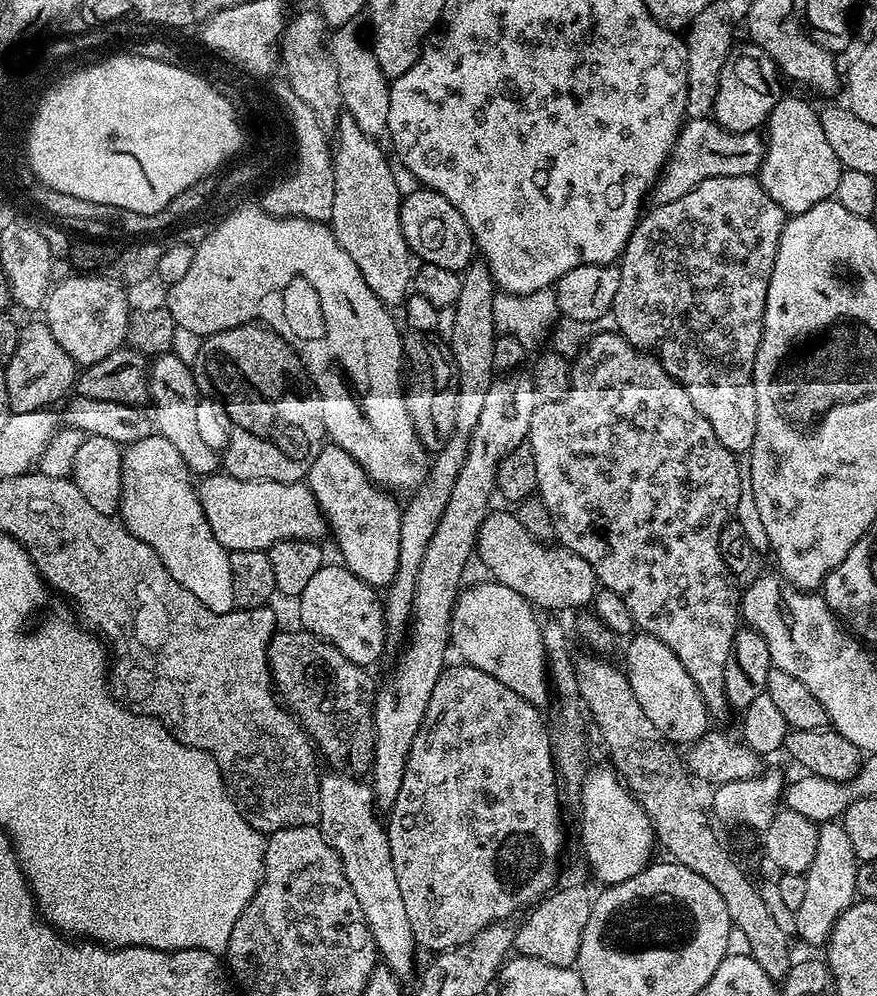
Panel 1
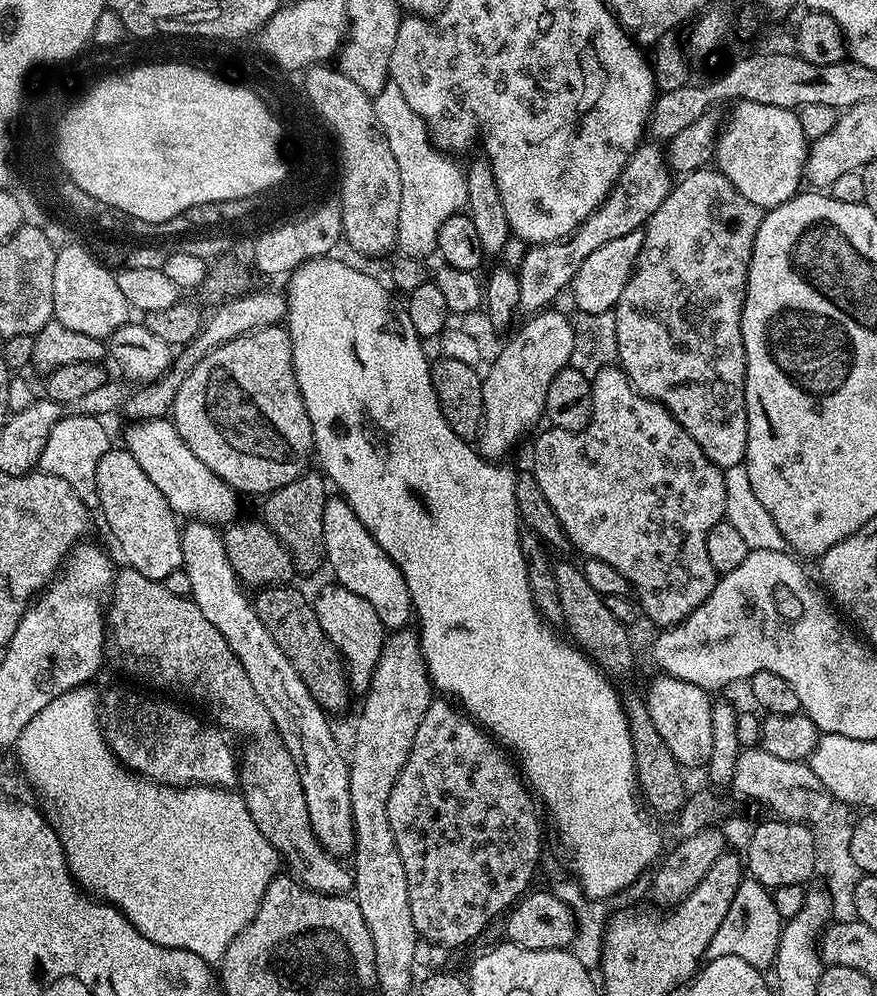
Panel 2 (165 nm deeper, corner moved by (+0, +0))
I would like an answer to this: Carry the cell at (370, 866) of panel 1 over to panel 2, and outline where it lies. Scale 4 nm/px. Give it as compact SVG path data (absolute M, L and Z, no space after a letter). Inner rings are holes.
M189 519L183 525L180 541L182 542L182 558L184 559L182 570L190 578L190 598L206 614L206 619L213 624L226 638L230 650L242 662L242 670L246 670L246 678L250 678L250 686L254 686L254 694L262 698L262 706L270 710L270 718L290 754L296 759L296 765L300 768L300 781L302 790L306 794L306 810L310 814L310 826L318 838L318 842L330 853L333 858L348 858L356 851L356 839L354 838L354 814L350 808L350 774L348 773L349 757L340 749L336 736L332 733L332 724L329 713L306 690L306 682L294 670L294 662L282 654L282 646L274 642L270 630L258 618L253 601L244 597L245 589L237 580L234 570L230 566L230 558L226 558L224 541L217 525L207 524L204 520Z

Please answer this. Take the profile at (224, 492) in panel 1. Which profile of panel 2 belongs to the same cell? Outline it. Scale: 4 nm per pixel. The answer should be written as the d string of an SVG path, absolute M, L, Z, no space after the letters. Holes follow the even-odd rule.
M171 419L141 420L127 425L124 432L123 447L142 466L146 478L158 486L162 498L170 502L172 511L180 518L204 520L207 524L227 526L241 515L240 500L236 489L232 488L206 462L194 458L190 446L182 442L176 425ZM240 499L240 500L239 500ZM240 512L240 513L239 513Z

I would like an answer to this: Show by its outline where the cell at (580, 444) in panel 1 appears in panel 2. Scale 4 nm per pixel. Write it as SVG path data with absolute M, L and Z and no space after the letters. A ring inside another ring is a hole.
M619 366L606 367L596 376L591 377L591 381L592 417L590 422L581 432L567 432L561 428L549 427L548 432L542 433L536 440L536 449L532 452L530 468L536 477L538 486L542 486L542 494L546 494L546 502L550 502L554 514L558 514L558 522L562 522L562 530L566 530L569 545L573 549L577 548L582 554L581 557L610 562L610 566L614 566L614 570L618 570L618 574L622 574L622 578L626 578L634 596L636 592L635 599L638 601L639 611L643 615L645 612L654 623L661 624L659 626L661 629L668 630L672 625L685 620L691 612L698 610L698 606L702 606L702 602L706 602L706 598L710 598L716 585L718 574L714 570L714 566L710 566L710 554L706 554L706 534L718 521L725 519L726 482L724 481L724 469L714 462L710 462L710 458L706 458L702 446L698 446L698 442L694 442L694 438L690 438L690 434L686 434L686 430L670 414L670 410L666 410L656 400L643 396L629 382L623 368Z

